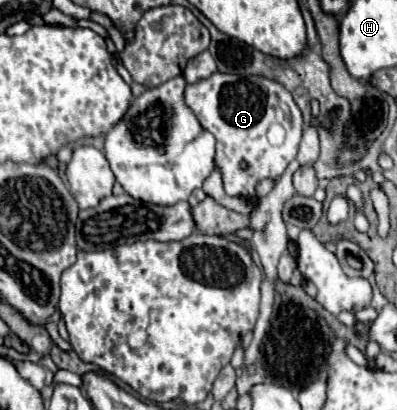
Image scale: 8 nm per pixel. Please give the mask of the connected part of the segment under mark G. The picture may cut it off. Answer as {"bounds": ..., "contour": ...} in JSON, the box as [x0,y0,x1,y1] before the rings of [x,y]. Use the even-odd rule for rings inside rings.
{"bounds":[186,73,302,199],"contour":[[[214,73],[208,79],[202,79],[194,85],[186,87],[186,105],[196,113],[200,125],[204,129],[208,129],[210,133],[214,133],[216,137],[216,165],[222,169],[222,179],[224,179],[224,189],[226,195],[230,197],[246,197],[246,199],[254,199],[254,187],[260,179],[278,179],[284,169],[288,167],[288,163],[296,157],[298,153],[298,143],[302,139],[302,113],[298,109],[298,105],[294,103],[290,91],[274,81],[274,79],[266,79],[266,77],[258,77],[258,75],[230,75],[230,73]],[[240,161],[246,161],[248,167],[242,169]]]}

